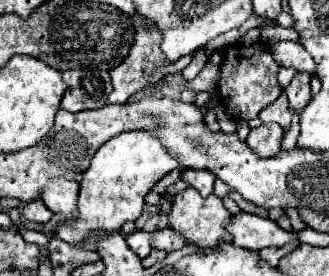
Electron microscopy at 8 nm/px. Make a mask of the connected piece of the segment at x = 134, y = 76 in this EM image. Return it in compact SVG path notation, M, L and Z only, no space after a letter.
M146 21L150 25L150 31L144 31L144 27L136 25L136 41L130 49L130 55L124 59L122 65L118 65L116 69L110 71L110 77L112 77L112 93L108 97L108 103L126 103L130 95L134 95L138 89L146 87L148 83L156 83L160 81L162 77L170 75L170 73L176 73L182 71L192 60L194 53L186 55L179 59L175 63L166 61L166 57L162 57L162 49L160 49L160 41L162 41L162 33L158 31L158 27L154 27L150 21Z

